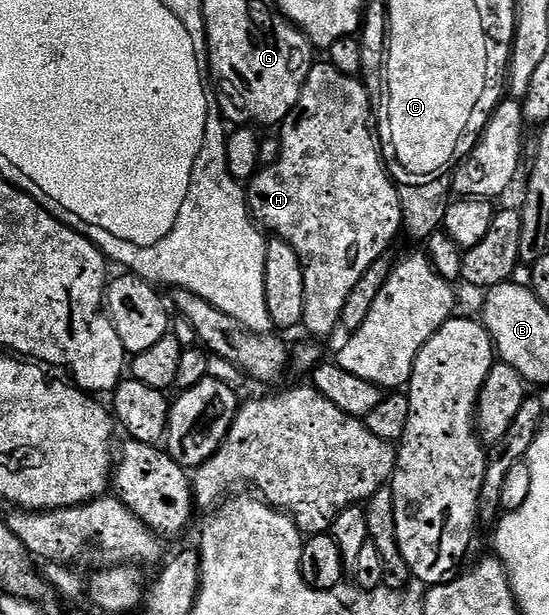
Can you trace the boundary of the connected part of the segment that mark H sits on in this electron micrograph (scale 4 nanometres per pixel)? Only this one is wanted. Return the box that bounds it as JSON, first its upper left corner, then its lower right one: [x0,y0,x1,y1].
[246,64,403,338]

